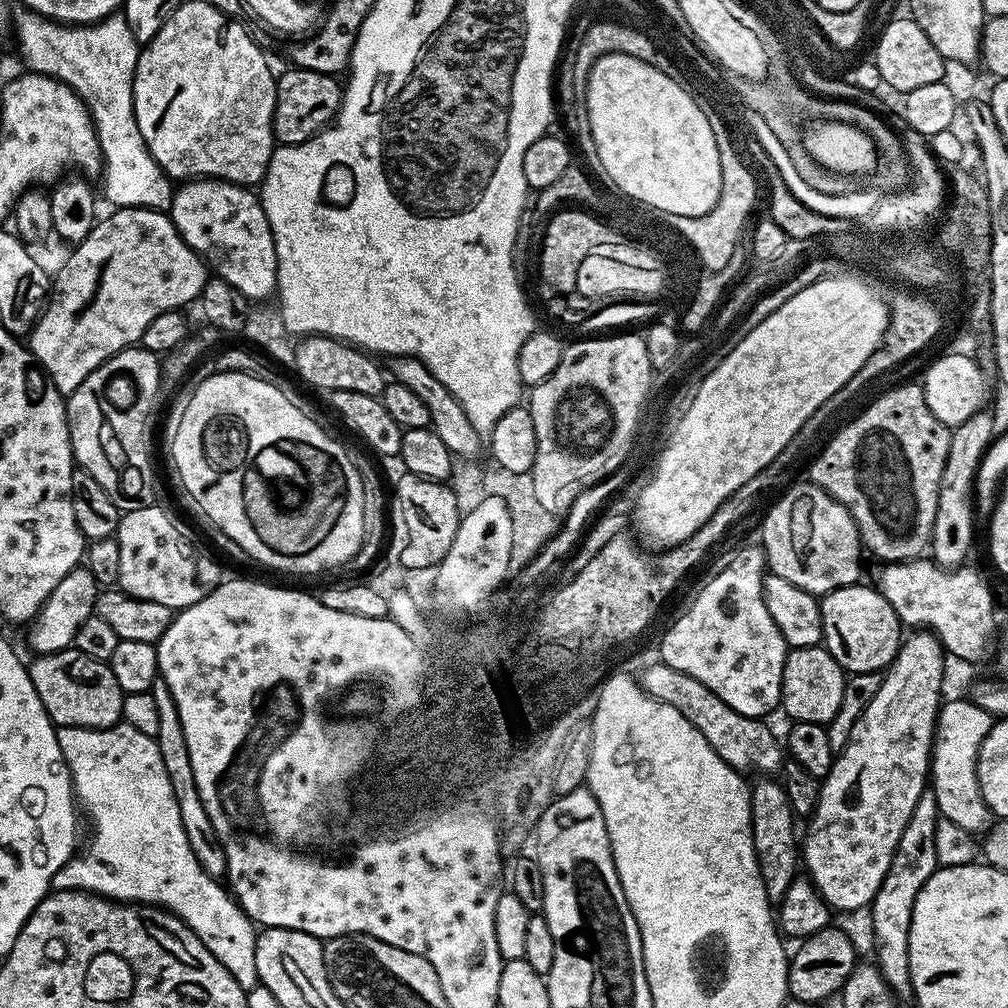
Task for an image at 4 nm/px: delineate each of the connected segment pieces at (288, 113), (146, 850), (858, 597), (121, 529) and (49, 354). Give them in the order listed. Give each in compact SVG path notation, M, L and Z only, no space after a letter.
M288 66L284 73L276 76L276 101L274 102L274 122L272 129L276 135L277 145L301 144L311 140L313 136L323 132L335 121L340 112L340 104L344 101L344 90L336 76L322 74L318 70L306 70L295 66Z
M121 722L112 728L57 727L56 737L72 775L79 807L83 811L85 808L92 819L92 841L85 852L83 849L73 856L58 874L54 874L52 888L58 892L95 892L106 900L166 908L198 934L206 950L226 966L238 986L245 990L257 987L260 978L256 965L257 925L244 913L225 885L217 877L206 874L194 858L194 850L190 850L190 841L182 828L182 814L178 814L178 798L174 798L174 789L170 786L155 736L142 734L142 730L134 730L134 726Z
M864 582L848 584L845 588L836 588L833 592L823 593L820 609L824 623L823 647L827 648L828 653L840 663L840 667L844 669L845 673L880 672L887 669L888 665L892 663L902 643L902 635L900 636L902 623L890 602L879 590L872 586L867 588Z
M159 503L142 510L123 513L114 539L118 542L118 587L120 591L146 602L162 602L174 610L202 602L222 582L220 568L212 560L196 553L196 548L180 533Z
M116 208L113 216L101 219L92 229L81 244L75 245L69 254L69 261L66 266L62 267L60 273L52 281L52 291L48 294L48 302L44 306L43 312L32 325L30 335L27 337L26 344L33 356L36 358L37 364L43 368L49 380L54 382L54 386L61 394L71 394L74 390L78 390L78 386L82 386L82 382L95 370L98 366L102 366L102 362L106 362L114 354L118 354L124 348L131 348L139 345L144 338L146 326L150 326L150 322L154 322L154 318L158 318L158 314L166 314L183 309L183 304L199 301L200 291L206 286L206 282L210 278L210 269L198 253L188 245L183 238L180 237L180 231L172 224L171 215L165 214L163 211L154 208Z

